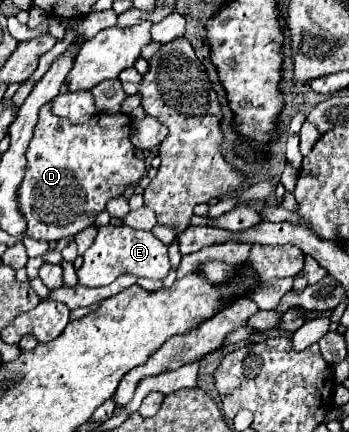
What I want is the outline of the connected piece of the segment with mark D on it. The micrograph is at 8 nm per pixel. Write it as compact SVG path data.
M51 102L39 112L39 120L33 132L33 140L27 148L27 166L23 182L19 184L17 204L27 220L27 234L35 240L57 242L67 236L75 236L83 228L95 224L95 216L105 210L109 198L121 196L127 186L135 186L145 174L145 162L135 156L135 148L129 140L131 116L127 114L95 114L85 124L71 124L51 112Z

